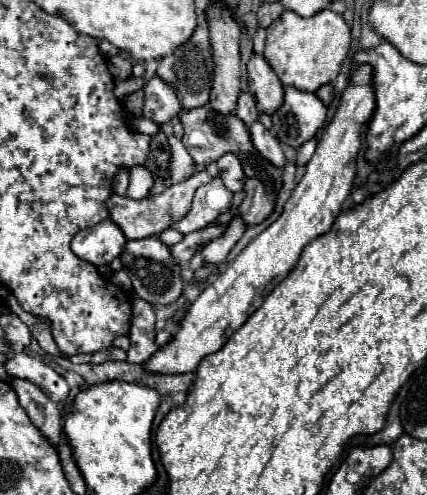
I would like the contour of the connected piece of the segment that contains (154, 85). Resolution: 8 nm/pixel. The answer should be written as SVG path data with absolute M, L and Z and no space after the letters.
M153 76L145 84L145 104L143 104L143 118L151 118L157 124L163 124L181 112L181 104L175 96L175 90L163 82L159 76Z

